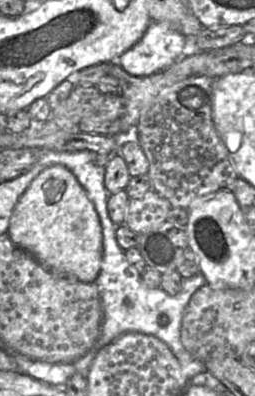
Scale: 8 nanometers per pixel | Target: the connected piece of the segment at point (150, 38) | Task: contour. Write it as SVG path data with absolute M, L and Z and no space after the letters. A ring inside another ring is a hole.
M152 21L142 38L116 62L129 75L146 77L173 65L187 51L187 39L166 23Z

